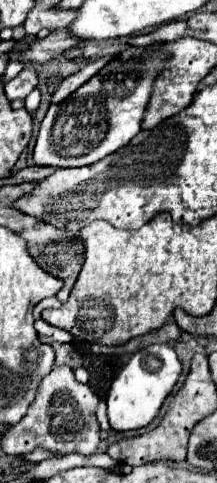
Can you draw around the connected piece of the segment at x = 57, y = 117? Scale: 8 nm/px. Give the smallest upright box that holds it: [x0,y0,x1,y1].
[34,43,164,167]

